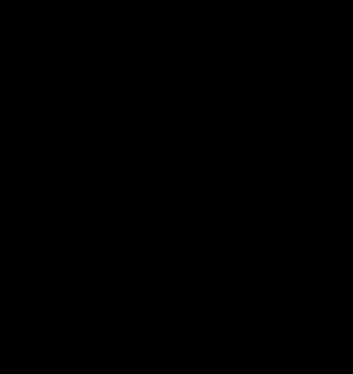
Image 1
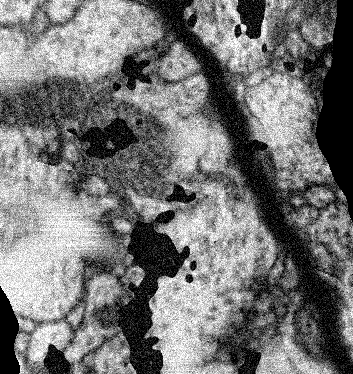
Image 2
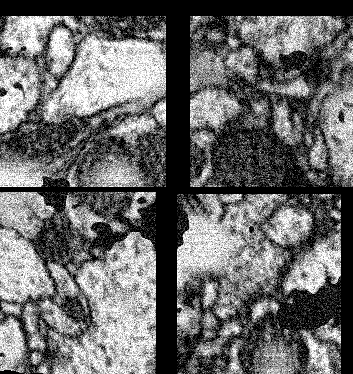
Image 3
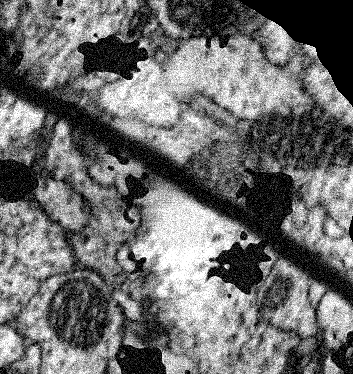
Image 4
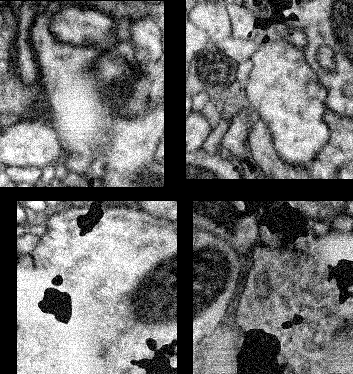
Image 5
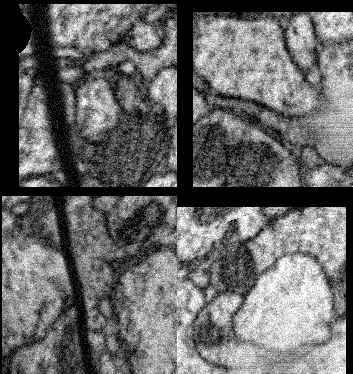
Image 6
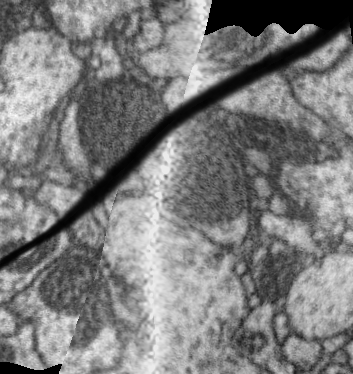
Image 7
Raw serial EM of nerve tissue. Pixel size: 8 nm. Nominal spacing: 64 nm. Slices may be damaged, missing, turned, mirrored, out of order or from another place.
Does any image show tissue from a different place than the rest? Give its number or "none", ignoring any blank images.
5

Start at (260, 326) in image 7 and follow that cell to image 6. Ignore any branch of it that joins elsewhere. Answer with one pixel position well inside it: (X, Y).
(213, 337)

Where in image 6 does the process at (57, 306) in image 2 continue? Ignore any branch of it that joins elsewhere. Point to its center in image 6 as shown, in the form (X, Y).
(291, 305)

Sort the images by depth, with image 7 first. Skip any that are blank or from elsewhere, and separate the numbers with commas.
7, 2, 4, 3, 6

